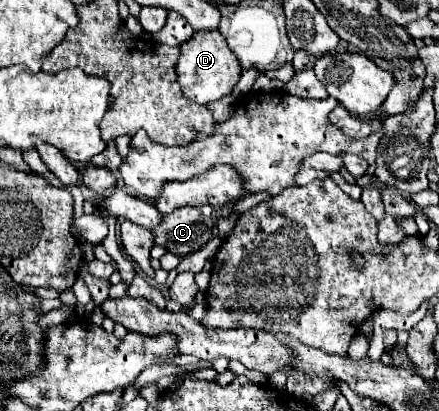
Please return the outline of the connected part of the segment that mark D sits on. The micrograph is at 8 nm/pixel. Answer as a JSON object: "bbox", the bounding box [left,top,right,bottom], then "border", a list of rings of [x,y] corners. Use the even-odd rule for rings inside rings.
{"bbox":[176,29,242,105],"border":[[[218,29],[216,31],[194,31],[194,37],[190,37],[188,41],[180,45],[180,57],[176,63],[178,83],[184,95],[200,105],[228,95],[232,87],[236,85],[236,81],[240,79],[240,73],[242,73],[240,63],[238,59],[234,59],[226,39],[222,37]]]}

